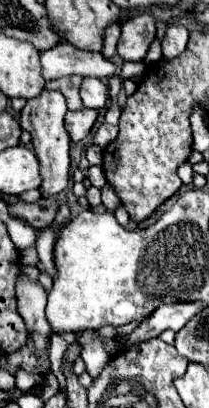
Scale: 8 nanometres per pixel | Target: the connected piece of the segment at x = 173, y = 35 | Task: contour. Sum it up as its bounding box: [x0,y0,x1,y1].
[162,25,188,59]

